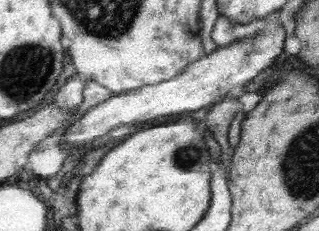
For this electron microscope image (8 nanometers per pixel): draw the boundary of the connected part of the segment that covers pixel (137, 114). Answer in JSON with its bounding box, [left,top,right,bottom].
[62,20,286,147]

